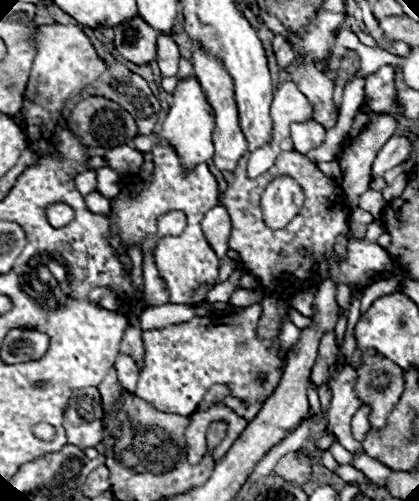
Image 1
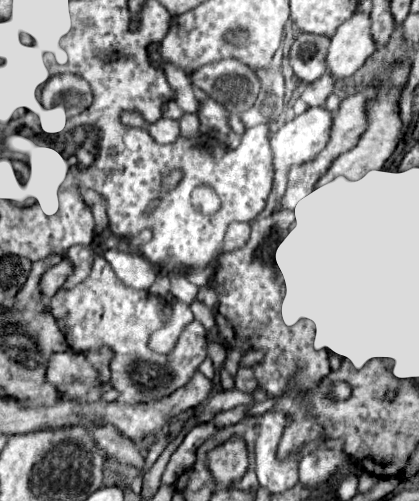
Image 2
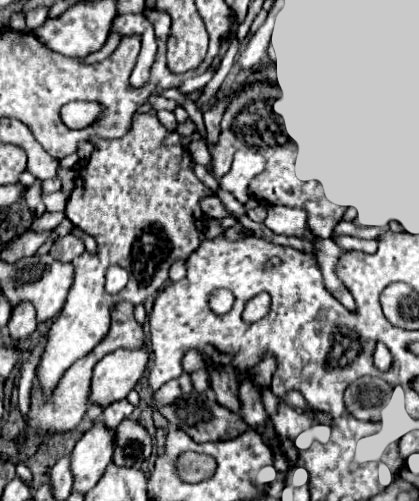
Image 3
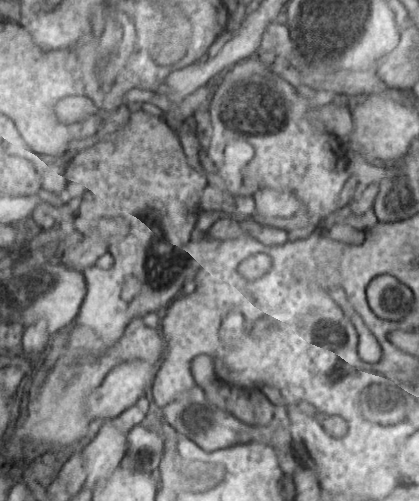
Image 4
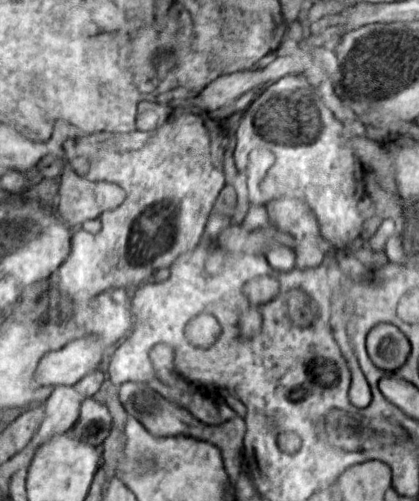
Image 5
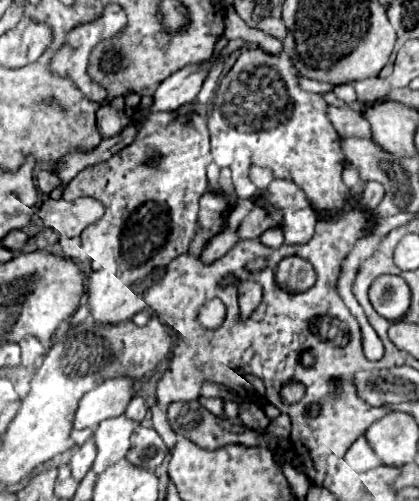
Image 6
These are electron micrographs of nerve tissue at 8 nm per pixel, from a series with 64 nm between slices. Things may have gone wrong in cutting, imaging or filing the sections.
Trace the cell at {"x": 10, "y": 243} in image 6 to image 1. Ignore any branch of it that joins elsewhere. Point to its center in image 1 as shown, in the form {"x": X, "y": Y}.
{"x": 412, "y": 105}

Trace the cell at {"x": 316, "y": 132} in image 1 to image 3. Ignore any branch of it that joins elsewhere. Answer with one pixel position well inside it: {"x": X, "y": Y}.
{"x": 66, "y": 250}

